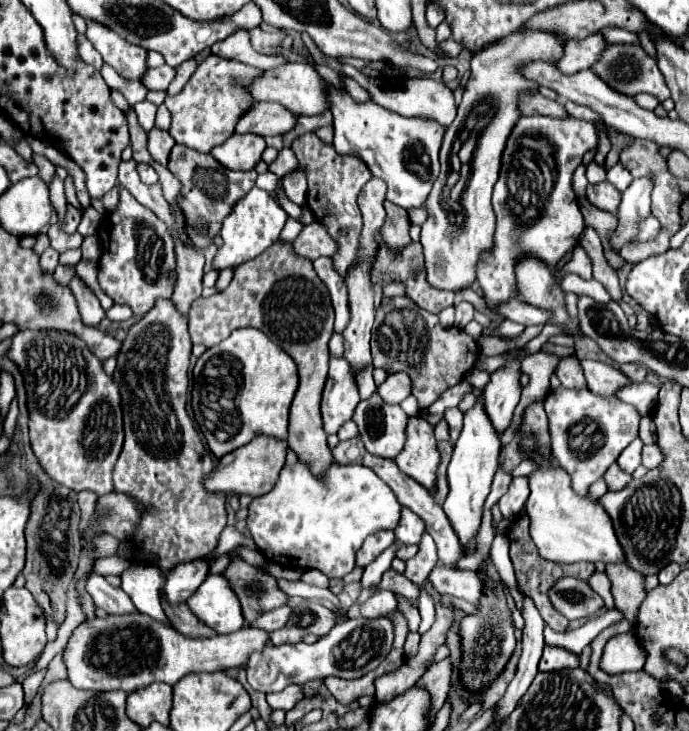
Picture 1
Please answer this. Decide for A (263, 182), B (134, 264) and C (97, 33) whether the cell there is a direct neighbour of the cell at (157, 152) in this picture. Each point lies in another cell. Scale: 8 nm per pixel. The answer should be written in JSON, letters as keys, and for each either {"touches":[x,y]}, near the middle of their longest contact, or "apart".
{"A":"apart","B":"apart","C":"apart"}

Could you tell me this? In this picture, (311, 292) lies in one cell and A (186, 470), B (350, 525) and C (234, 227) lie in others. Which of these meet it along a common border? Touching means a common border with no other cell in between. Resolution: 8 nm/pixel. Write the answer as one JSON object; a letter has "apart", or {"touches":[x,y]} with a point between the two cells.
{"A":{"touches":[188,331]},"B":{"touches":[313,473]},"C":{"touches":[256,256]}}

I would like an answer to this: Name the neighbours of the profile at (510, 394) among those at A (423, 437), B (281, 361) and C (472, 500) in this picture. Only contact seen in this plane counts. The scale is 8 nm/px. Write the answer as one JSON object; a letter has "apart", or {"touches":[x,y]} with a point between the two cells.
{"A":"apart","B":"apart","C":{"touches":[489,418]}}

